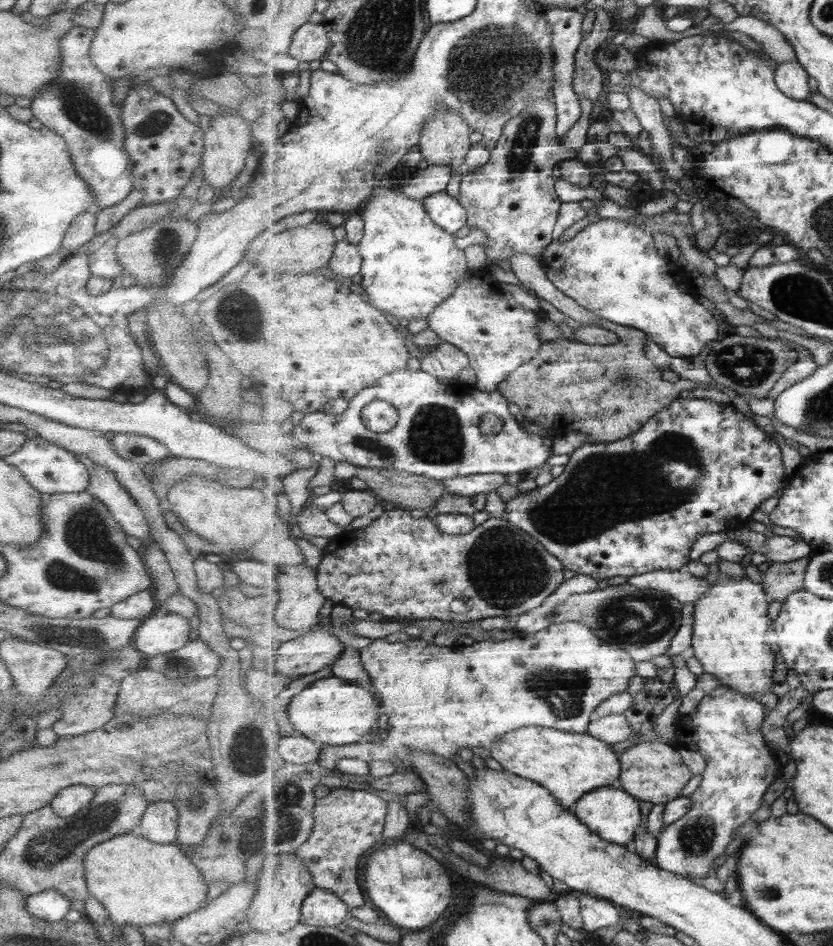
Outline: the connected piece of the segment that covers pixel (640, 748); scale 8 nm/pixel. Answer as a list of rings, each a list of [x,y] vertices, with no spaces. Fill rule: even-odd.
[[[637,741],[633,746],[619,753],[622,761],[620,782],[622,790],[635,796],[639,801],[647,801],[667,805],[671,800],[680,798],[681,792],[693,778],[691,768],[683,762],[677,752],[677,744],[662,743],[662,741]]]

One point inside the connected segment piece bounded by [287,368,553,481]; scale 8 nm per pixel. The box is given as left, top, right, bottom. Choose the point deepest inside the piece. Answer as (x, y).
(437, 435)

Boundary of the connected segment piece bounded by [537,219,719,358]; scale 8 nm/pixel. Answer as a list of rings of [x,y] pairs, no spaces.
[[[601,219],[579,231],[574,238],[562,242],[554,239],[537,257],[543,270],[546,270],[547,278],[559,291],[601,319],[645,332],[674,358],[697,356],[706,344],[719,336],[719,321],[715,315],[699,303],[697,296],[687,294],[681,284],[677,284],[675,274],[679,274],[680,269],[677,263],[663,258],[655,248],[651,233],[635,226],[631,219]]]

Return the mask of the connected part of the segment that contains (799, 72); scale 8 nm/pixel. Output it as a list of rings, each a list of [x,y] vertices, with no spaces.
[[[798,60],[779,63],[775,80],[783,93],[795,100],[808,100],[811,95],[809,76],[806,68]]]

